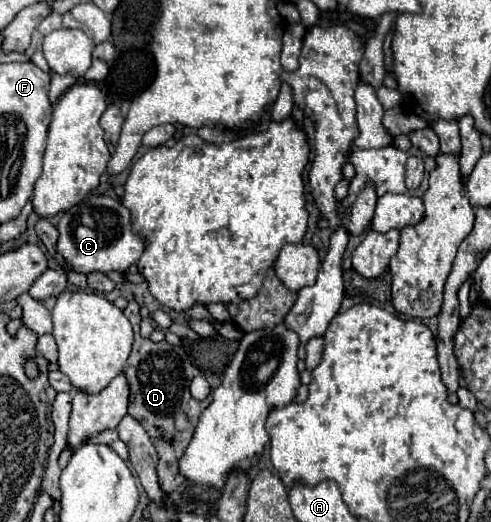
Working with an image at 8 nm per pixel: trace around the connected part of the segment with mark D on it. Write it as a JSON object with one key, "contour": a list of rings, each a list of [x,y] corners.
{"contour":[[[129,301],[127,309],[123,311],[125,317],[131,321],[135,331],[135,343],[133,351],[125,363],[125,375],[129,379],[131,387],[131,401],[129,401],[129,415],[135,417],[143,429],[149,433],[157,455],[157,477],[159,485],[165,493],[173,493],[179,485],[183,485],[187,479],[179,473],[179,459],[183,455],[183,449],[187,447],[189,439],[193,437],[193,431],[197,427],[197,419],[201,411],[211,403],[211,395],[205,401],[195,401],[189,395],[189,381],[199,375],[201,371],[191,365],[189,357],[181,347],[173,347],[167,341],[153,343],[151,339],[141,337],[139,333],[139,305],[135,301]]]}

